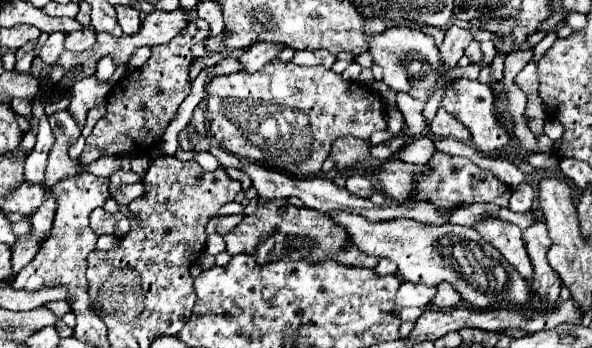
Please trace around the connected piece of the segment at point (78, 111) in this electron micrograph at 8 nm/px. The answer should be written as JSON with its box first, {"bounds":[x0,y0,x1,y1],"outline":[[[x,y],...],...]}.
{"bounds":[68,76,112,128],"outline":[[[96,76],[78,80],[74,84],[74,88],[70,92],[68,112],[78,122],[80,128],[86,124],[86,114],[88,114],[90,108],[94,108],[98,104],[106,104],[106,98],[110,94],[110,88],[112,88],[110,82],[98,82]]]}

